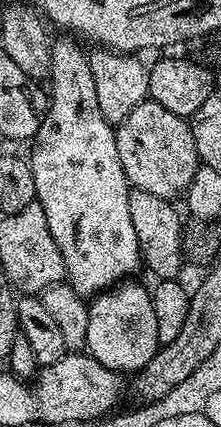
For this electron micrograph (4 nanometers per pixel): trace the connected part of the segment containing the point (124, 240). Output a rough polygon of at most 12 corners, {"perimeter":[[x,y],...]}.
{"perimeter":[[52,44],[30,162],[66,281],[141,270],[89,52]]}

